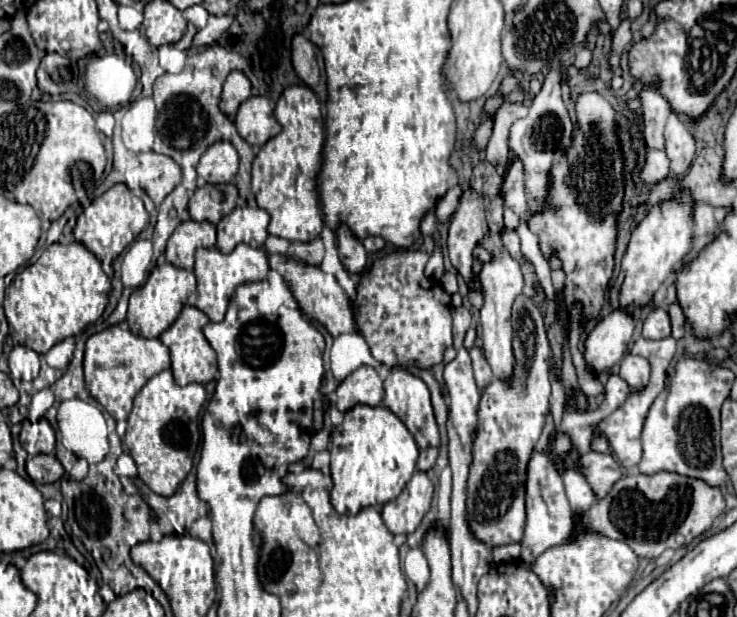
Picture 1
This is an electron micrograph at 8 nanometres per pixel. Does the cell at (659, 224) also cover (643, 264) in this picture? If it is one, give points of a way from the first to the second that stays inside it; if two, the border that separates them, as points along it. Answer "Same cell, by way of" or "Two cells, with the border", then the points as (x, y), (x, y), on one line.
Same cell, by way of (654, 254)

